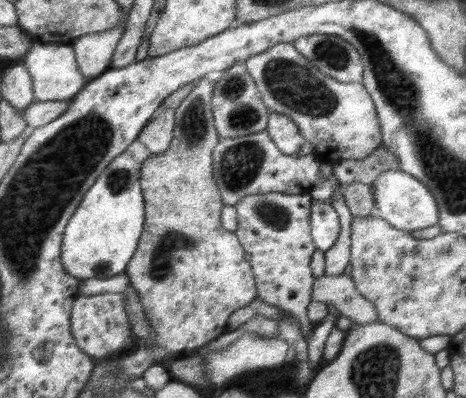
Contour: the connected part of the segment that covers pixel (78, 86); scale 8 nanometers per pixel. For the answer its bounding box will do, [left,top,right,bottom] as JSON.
[24,42,88,101]

